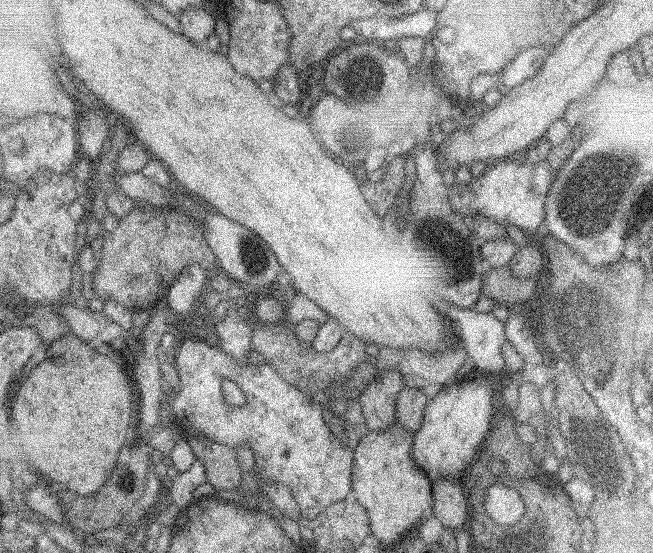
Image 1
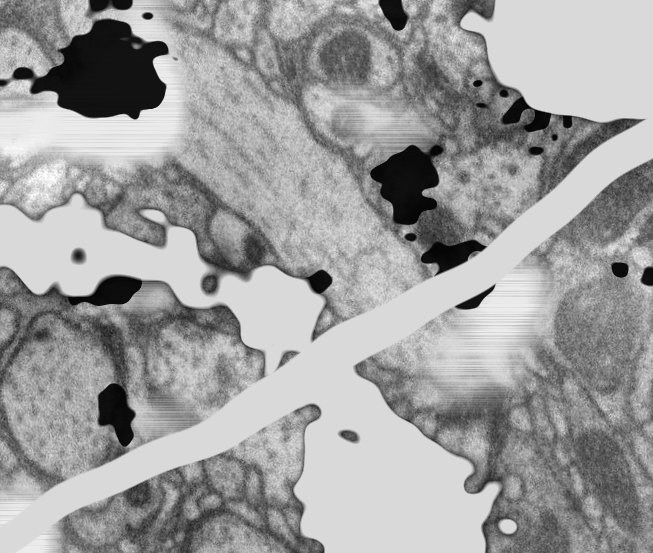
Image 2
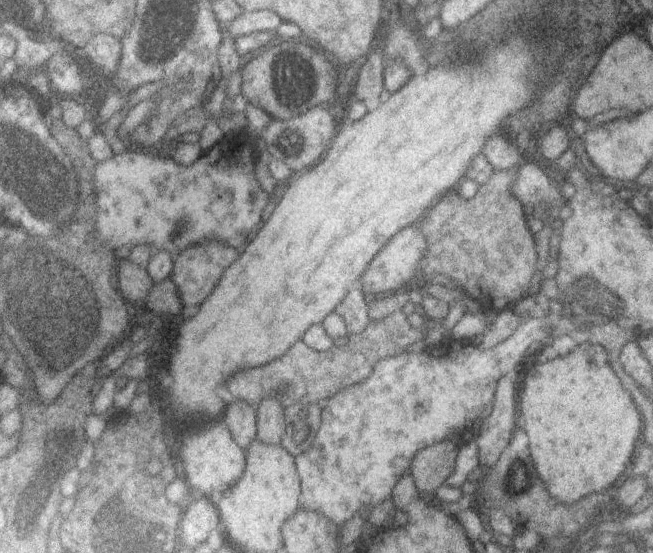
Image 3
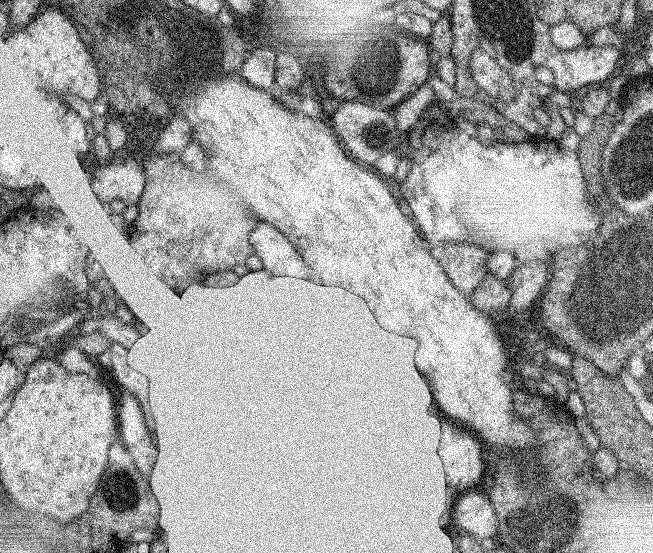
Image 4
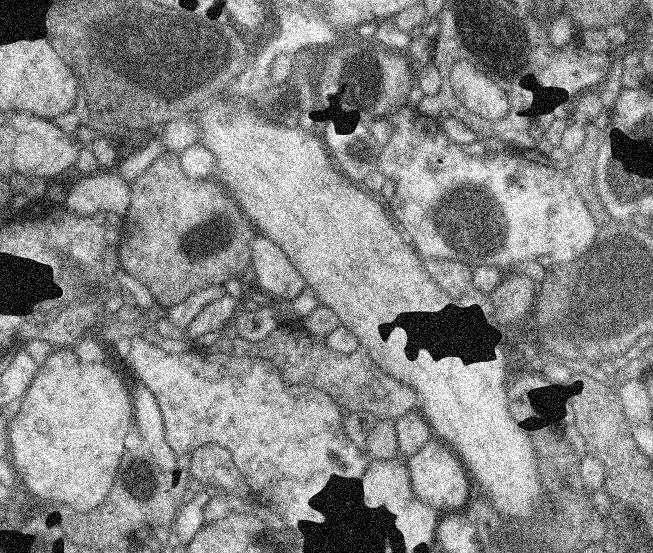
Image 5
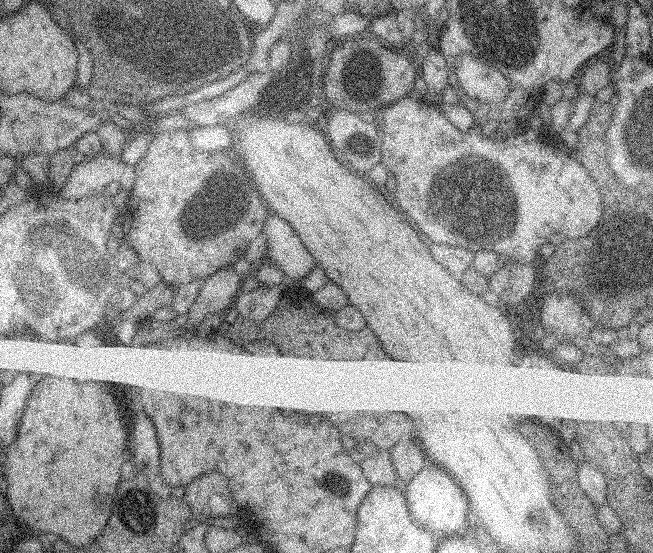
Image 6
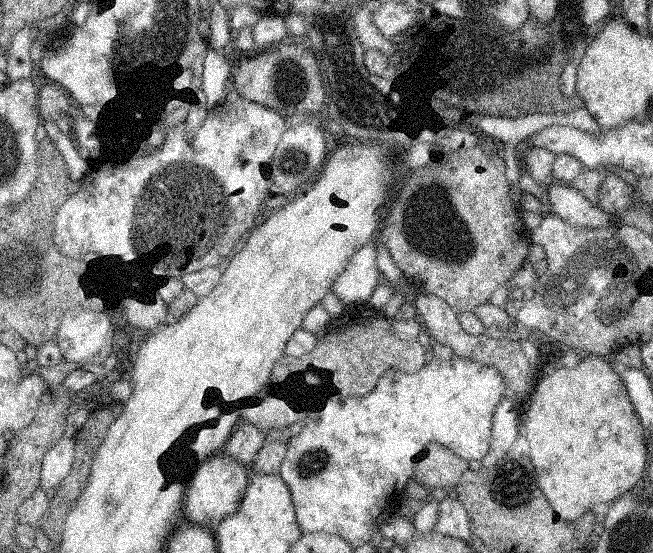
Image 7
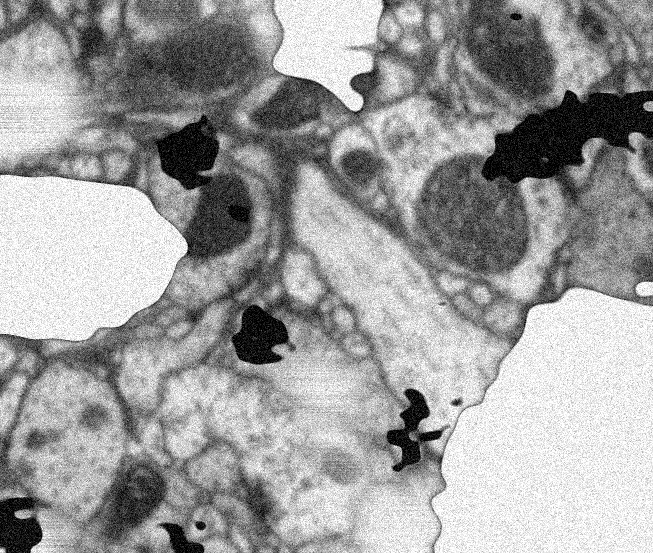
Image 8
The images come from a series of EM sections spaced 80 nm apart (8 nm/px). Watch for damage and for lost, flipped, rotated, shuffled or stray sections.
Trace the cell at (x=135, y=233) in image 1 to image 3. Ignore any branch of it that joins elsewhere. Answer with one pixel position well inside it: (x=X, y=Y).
(x=483, y=245)

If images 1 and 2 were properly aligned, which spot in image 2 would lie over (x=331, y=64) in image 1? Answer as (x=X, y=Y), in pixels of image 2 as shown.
(x=316, y=40)

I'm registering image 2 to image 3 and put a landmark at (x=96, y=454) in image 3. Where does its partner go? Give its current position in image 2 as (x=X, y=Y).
(x=567, y=472)

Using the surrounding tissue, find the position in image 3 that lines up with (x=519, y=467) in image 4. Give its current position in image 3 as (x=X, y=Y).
(x=150, y=481)

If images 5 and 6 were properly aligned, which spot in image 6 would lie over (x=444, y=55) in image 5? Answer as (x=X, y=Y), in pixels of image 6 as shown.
(x=445, y=48)

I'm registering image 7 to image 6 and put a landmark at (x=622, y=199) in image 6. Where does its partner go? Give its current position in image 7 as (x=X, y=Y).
(x=33, y=223)

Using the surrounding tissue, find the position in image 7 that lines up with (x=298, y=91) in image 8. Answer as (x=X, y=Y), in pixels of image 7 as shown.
(x=354, y=91)

